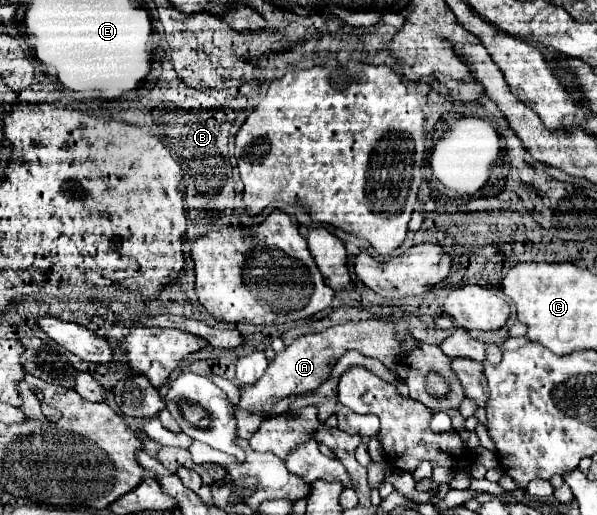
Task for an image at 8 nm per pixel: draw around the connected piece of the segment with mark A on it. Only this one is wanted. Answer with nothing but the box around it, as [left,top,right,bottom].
[235,320,465,412]

